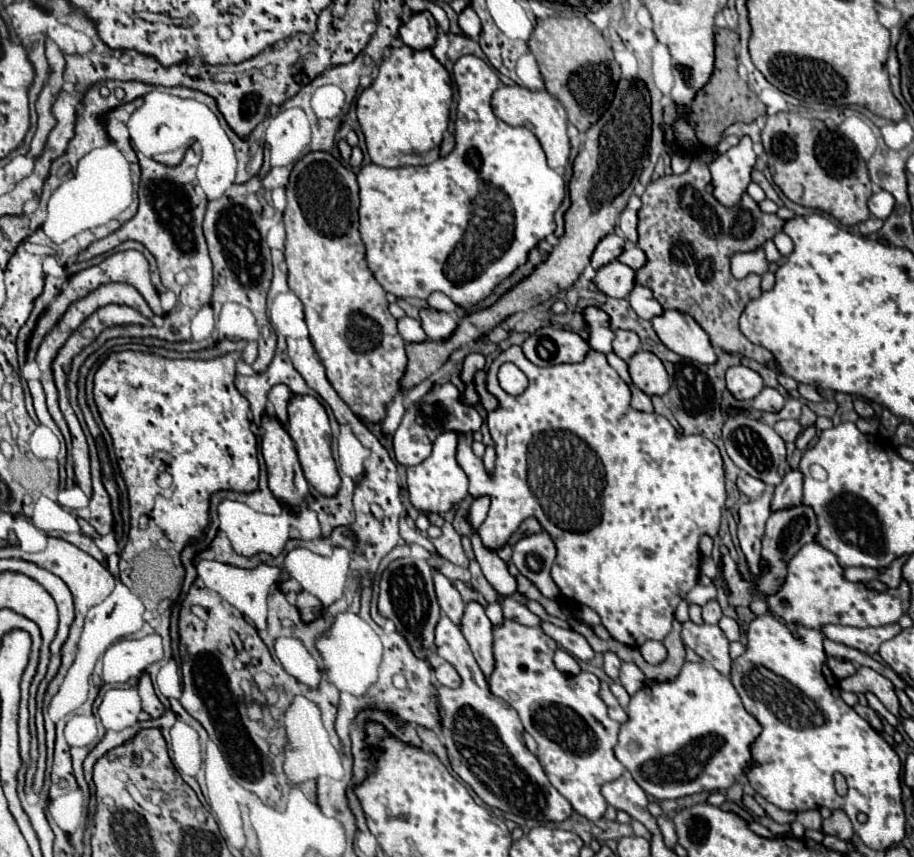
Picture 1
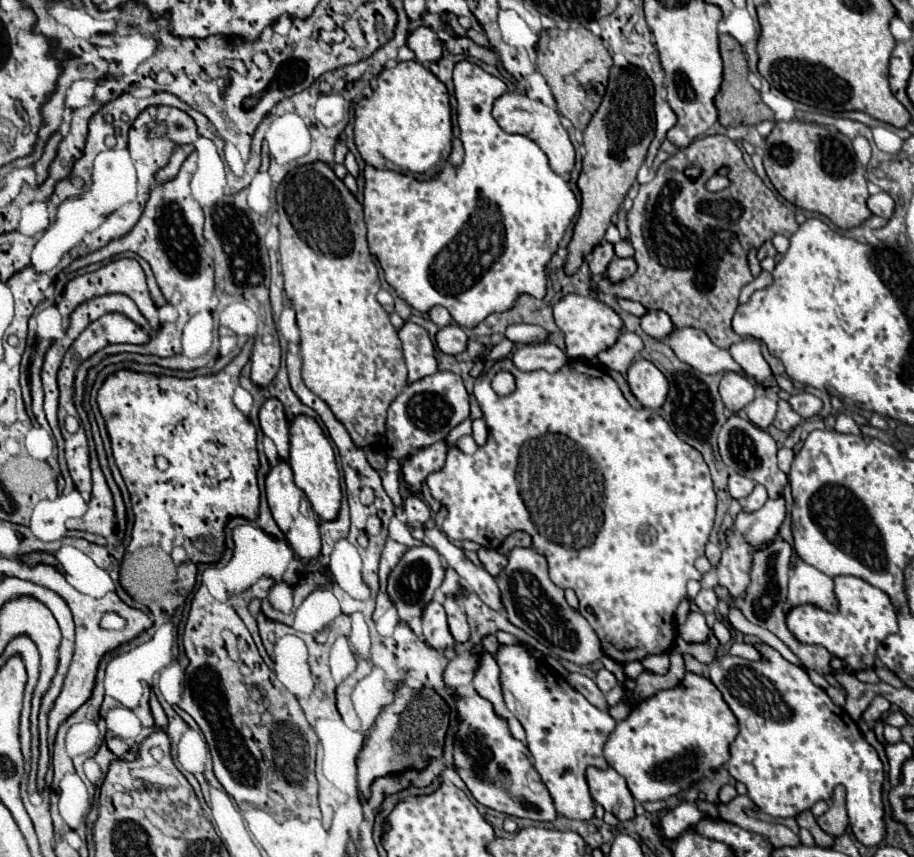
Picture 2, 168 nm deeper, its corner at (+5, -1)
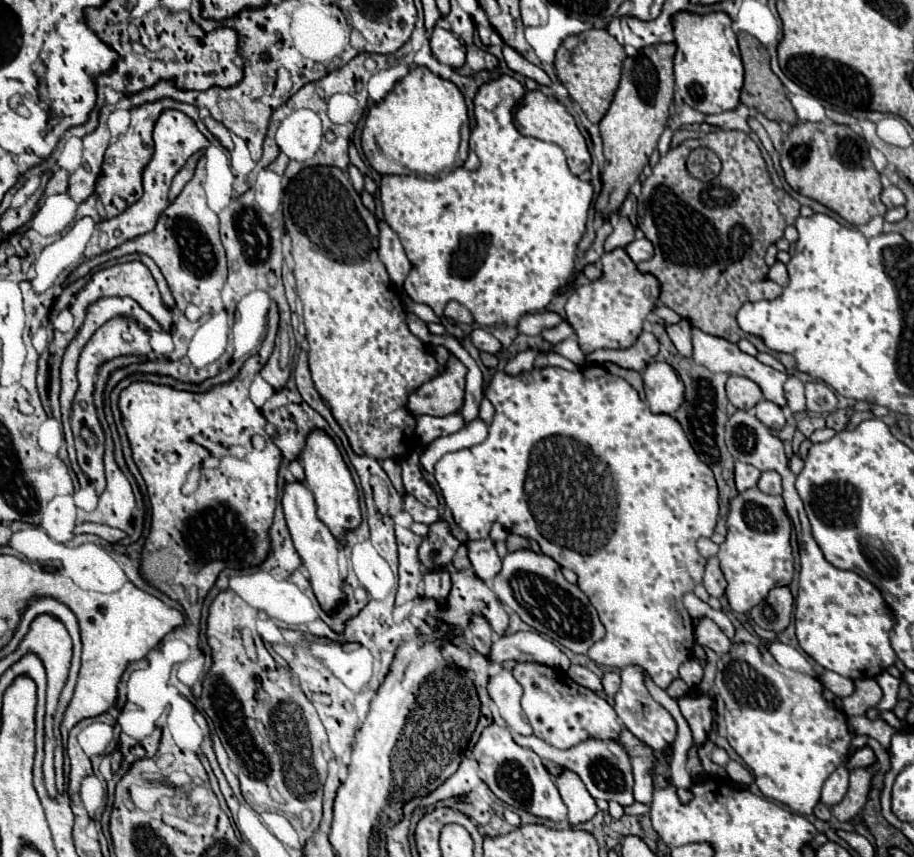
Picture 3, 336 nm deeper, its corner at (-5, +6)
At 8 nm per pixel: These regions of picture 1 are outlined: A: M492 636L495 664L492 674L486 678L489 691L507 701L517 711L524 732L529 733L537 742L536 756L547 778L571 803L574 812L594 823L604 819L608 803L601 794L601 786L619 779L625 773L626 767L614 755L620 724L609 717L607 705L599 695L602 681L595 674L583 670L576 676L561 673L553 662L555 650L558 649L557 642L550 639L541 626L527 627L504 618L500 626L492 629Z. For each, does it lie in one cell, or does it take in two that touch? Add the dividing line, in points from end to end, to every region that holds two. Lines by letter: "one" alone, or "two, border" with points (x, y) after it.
A: one

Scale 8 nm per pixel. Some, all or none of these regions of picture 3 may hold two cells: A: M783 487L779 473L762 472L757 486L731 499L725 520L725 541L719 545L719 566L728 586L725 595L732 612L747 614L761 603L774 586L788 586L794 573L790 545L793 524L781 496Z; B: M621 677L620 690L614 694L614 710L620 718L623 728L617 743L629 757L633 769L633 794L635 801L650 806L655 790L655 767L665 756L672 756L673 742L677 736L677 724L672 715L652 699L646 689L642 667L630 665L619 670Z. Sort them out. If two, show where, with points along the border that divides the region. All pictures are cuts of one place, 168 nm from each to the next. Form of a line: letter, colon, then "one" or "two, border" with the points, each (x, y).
A: two, border (756, 486), (763, 492), (780, 494)
B: two, border (624, 727), (656, 751), (660, 752), (670, 744), (672, 745)

